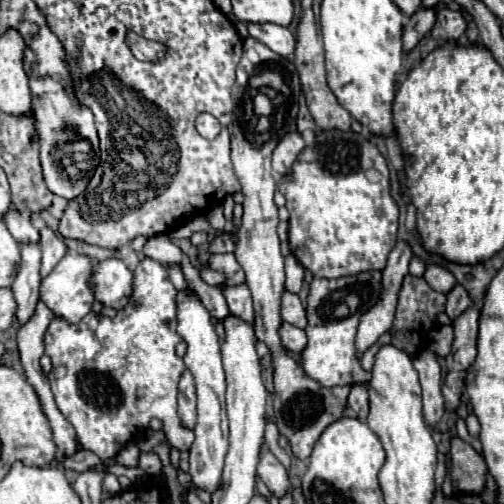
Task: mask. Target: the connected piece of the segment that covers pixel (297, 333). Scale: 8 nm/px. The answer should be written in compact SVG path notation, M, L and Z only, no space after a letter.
M282 322L282 326L280 326L280 340L288 350L294 350L294 352L302 352L306 346L304 330L300 330L288 322Z

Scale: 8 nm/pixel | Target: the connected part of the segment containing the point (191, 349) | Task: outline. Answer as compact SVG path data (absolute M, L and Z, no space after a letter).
M186 288L186 290L178 292L176 302L178 302L178 334L188 344L184 362L186 362L186 368L194 376L196 394L198 394L198 422L194 428L196 440L190 448L188 474L192 476L192 482L198 488L202 488L206 492L214 492L220 486L224 456L228 452L228 418L226 418L226 402L224 402L226 380L224 380L224 370L222 370L222 354L220 354L218 336L216 336L216 330L212 324L212 316L202 306L202 302L194 294L194 290Z

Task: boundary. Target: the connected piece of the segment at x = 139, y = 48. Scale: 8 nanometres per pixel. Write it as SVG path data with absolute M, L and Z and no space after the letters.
M128 30L126 34L126 44L130 46L132 54L138 58L138 60L160 60L164 56L164 46L160 42L152 42L152 40L146 40L138 34L134 34L132 30Z

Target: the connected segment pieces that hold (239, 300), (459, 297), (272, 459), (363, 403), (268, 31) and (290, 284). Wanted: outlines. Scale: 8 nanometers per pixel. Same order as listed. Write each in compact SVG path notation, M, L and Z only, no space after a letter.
M244 284L238 286L230 286L230 288L222 288L222 294L228 302L230 312L236 318L242 318L244 322L252 324L254 322L254 308L252 308L252 296L250 290Z
M454 286L452 292L448 292L448 300L446 300L446 314L450 320L456 320L466 308L470 308L470 298L466 294L466 290L462 286Z
M262 446L260 462L258 462L258 476L264 480L268 486L270 494L276 498L282 498L284 494L290 492L290 478L286 468L278 462L278 458L268 450L268 446Z
M352 386L350 396L348 396L348 406L352 408L352 412L366 422L368 416L368 390L364 386Z
M246 24L246 28L248 28L248 34L252 38L262 42L270 50L274 50L276 54L290 56L294 52L296 38L284 26L278 26L278 24Z
M290 254L286 256L286 288L290 292L300 292L304 280L304 268L302 264Z

